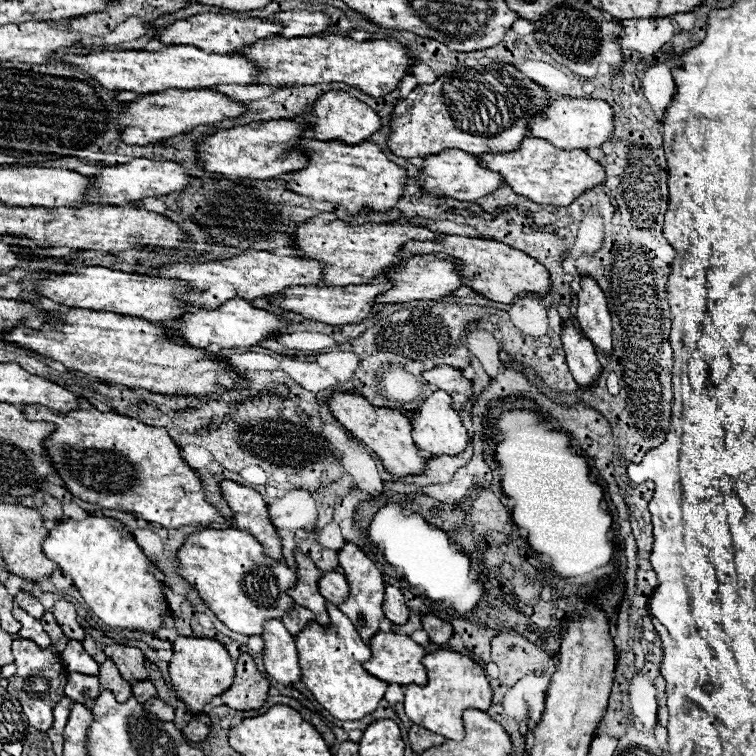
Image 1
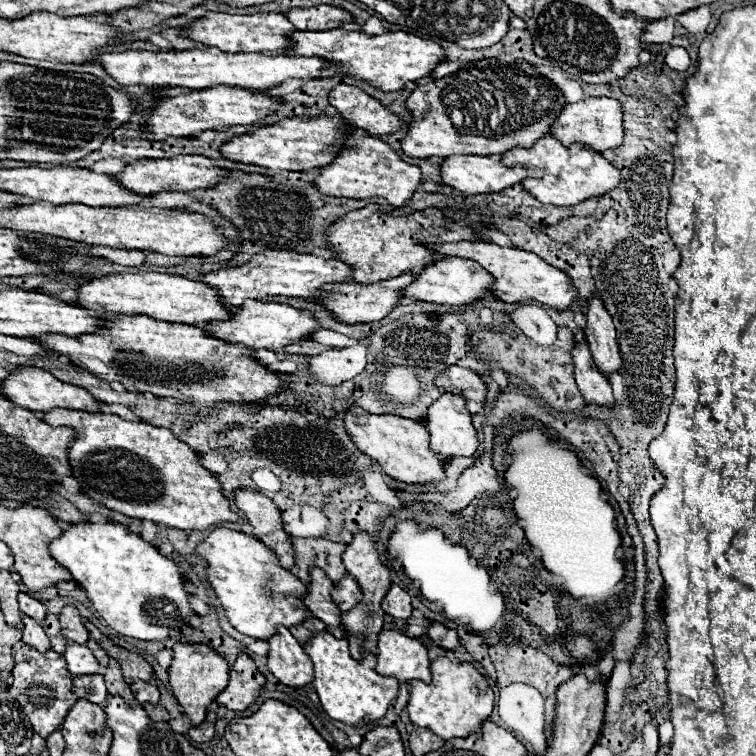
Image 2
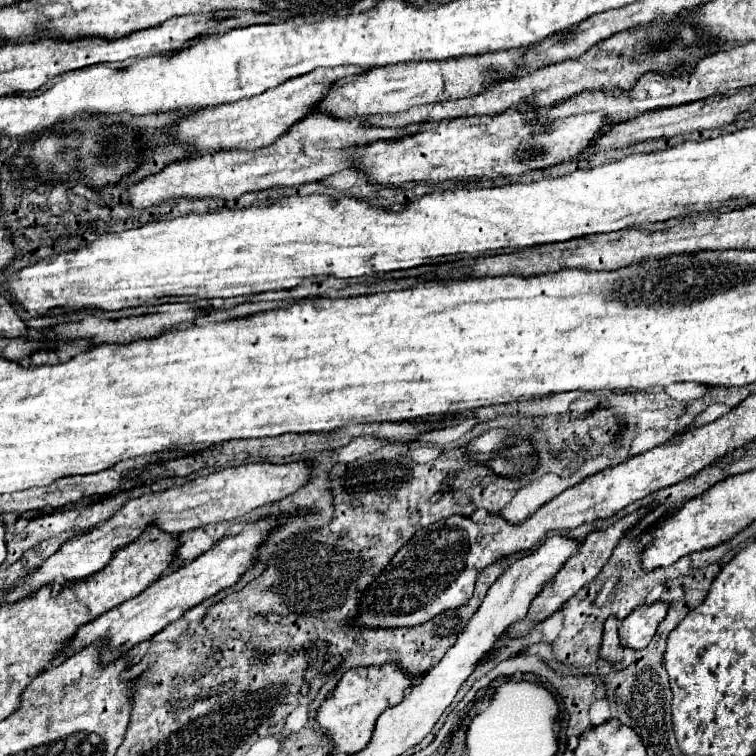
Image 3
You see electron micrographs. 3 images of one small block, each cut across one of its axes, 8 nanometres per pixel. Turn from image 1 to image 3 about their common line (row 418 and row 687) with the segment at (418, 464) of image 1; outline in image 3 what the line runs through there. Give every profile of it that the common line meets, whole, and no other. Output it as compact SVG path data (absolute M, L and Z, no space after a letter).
M386 662L382 666L366 666L366 668L360 666L360 668L352 668L352 670L344 672L344 676L338 682L336 690L332 692L332 696L322 702L322 706L318 710L318 718L316 718L318 724L320 724L320 728L334 740L334 752L338 752L338 750L342 750L346 754L360 752L370 742L378 716L386 708L396 706L404 698L404 690L410 688L410 686L412 686L412 676L406 670L402 670L396 662Z

